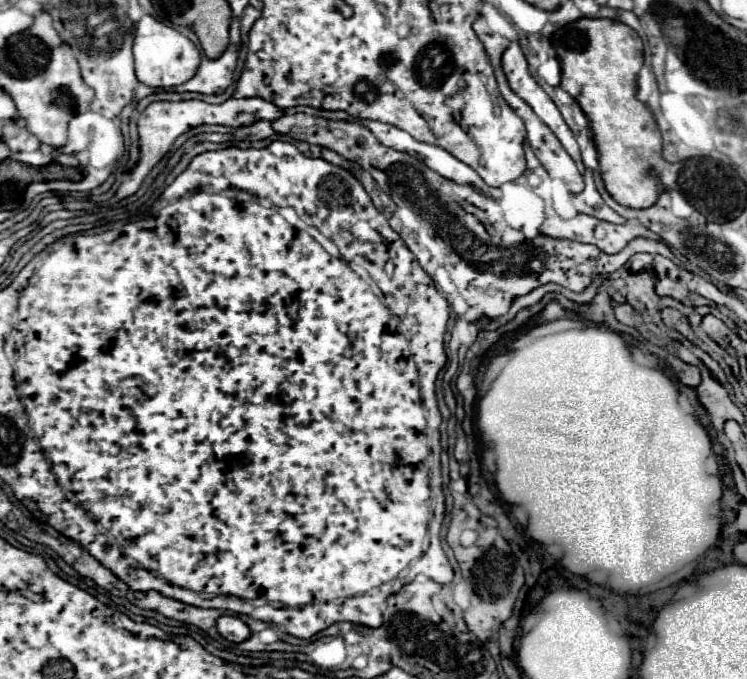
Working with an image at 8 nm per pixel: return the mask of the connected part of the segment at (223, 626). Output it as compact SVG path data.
M222 615L218 621L216 621L216 627L218 627L218 633L232 641L232 643L240 643L240 641L246 641L250 637L250 629L246 623L242 623L238 617L234 615Z

